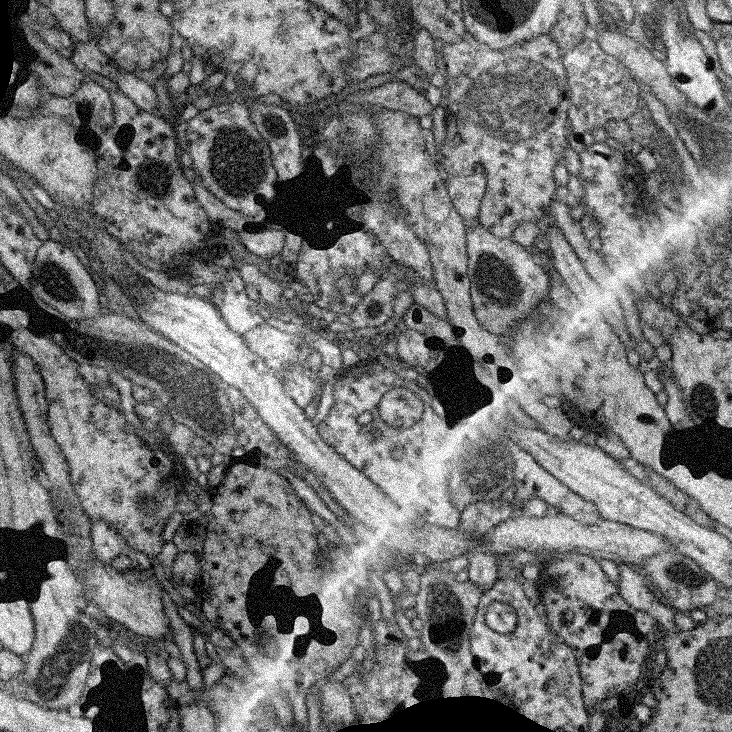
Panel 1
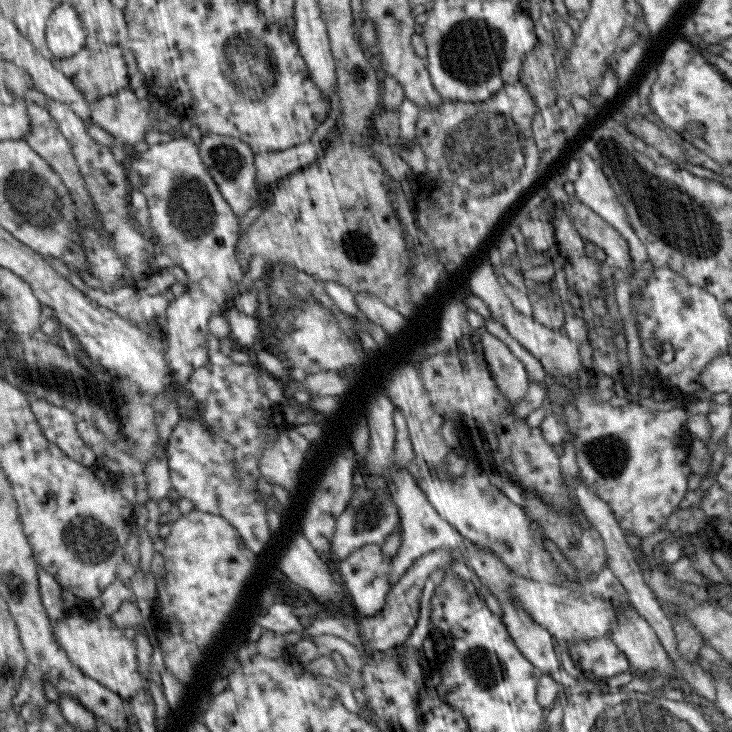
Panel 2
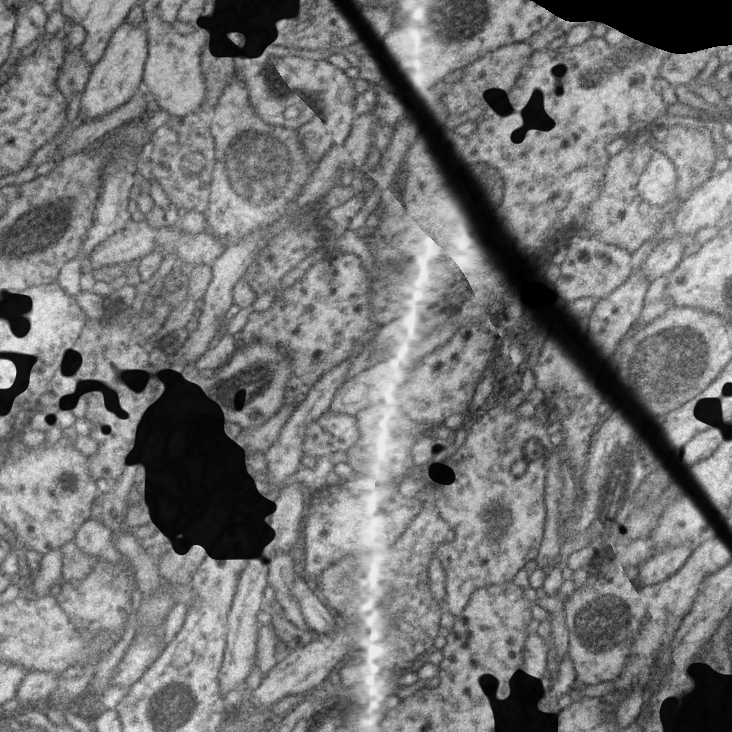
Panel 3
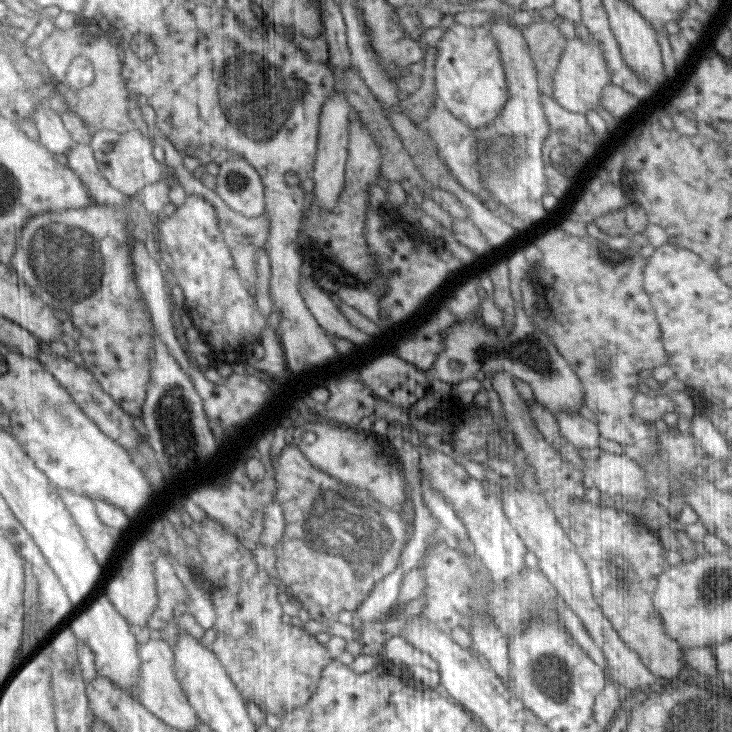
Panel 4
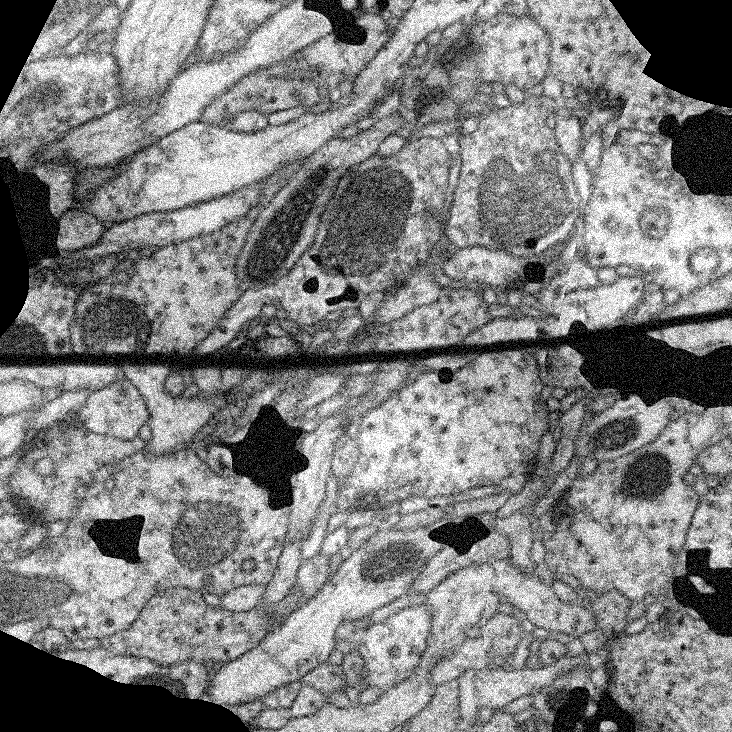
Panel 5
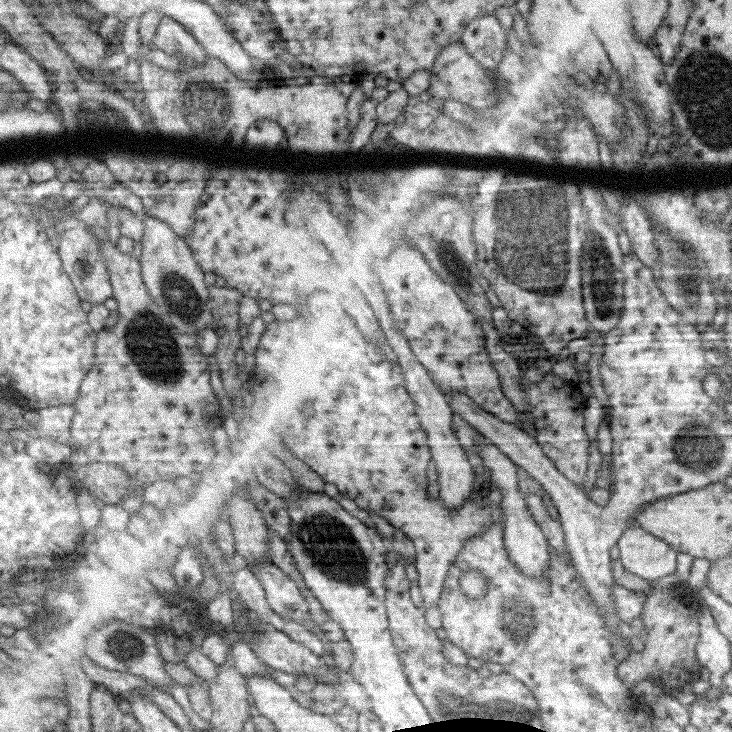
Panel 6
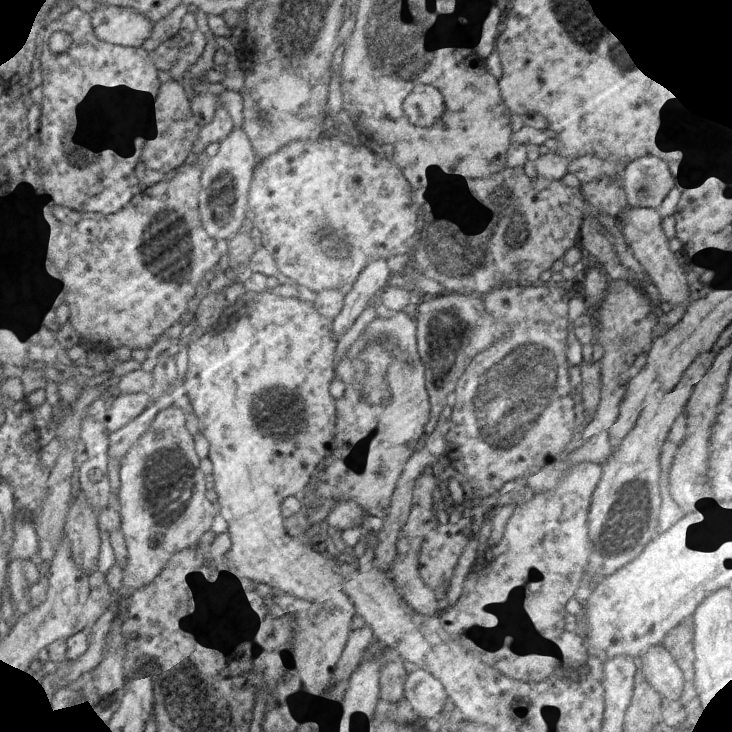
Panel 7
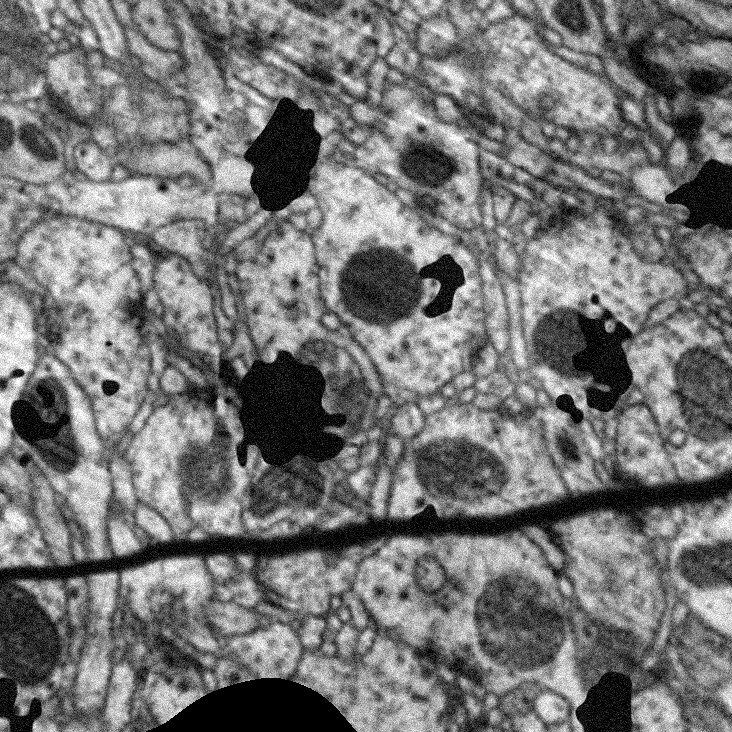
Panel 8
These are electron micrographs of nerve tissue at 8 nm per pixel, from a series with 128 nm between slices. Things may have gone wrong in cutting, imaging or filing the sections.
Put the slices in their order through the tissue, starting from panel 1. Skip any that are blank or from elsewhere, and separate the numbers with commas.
1, 2, 3, 4, 5, 6, 7, 8

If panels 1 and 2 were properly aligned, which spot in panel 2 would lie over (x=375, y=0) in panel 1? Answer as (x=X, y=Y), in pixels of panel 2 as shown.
(x=339, y=45)

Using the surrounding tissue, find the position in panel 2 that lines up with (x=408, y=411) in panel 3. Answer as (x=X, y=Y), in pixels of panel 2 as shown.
(x=333, y=367)

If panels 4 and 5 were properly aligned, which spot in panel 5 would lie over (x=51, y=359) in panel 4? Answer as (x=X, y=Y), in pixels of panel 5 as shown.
(x=134, y=235)

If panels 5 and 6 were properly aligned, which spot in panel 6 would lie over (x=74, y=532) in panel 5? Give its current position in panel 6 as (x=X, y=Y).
(x=632, y=680)

